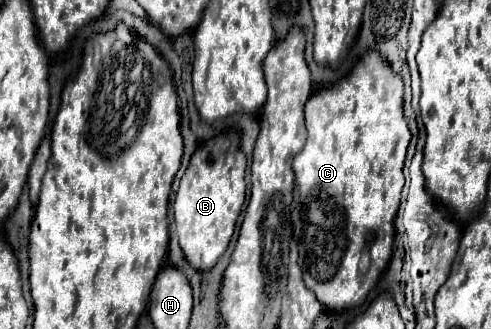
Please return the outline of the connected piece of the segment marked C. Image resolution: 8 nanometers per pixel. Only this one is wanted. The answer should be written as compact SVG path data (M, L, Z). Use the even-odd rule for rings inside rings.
M371 50L345 78L319 88L309 96L309 102L305 104L305 124L307 144L293 158L293 240L299 246L299 266L303 270L305 286L327 310L347 310L365 300L391 258L395 236L393 222L405 182L403 164L411 142L411 134L403 118L403 80L391 70L387 60L377 54L377 50ZM363 254L371 260L365 274L359 272L359 260Z

